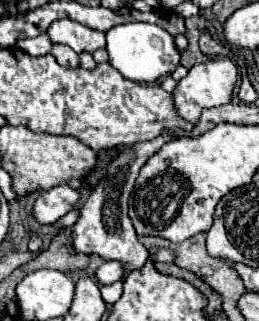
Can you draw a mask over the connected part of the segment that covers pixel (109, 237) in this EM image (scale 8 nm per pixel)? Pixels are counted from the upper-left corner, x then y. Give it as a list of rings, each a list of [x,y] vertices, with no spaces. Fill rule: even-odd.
[[[174,129],[174,131],[168,131],[168,133],[164,133],[164,135],[160,135],[160,137],[152,139],[152,141],[136,143],[132,149],[120,153],[110,163],[108,175],[94,187],[88,201],[80,207],[80,219],[72,229],[74,249],[78,253],[98,253],[100,257],[104,257],[108,261],[124,263],[128,269],[140,269],[146,263],[150,253],[136,239],[136,231],[134,231],[132,221],[128,217],[128,197],[132,193],[138,171],[148,161],[148,157],[152,157],[166,141],[172,141],[172,139],[180,137],[180,135],[182,135],[182,131]]]

